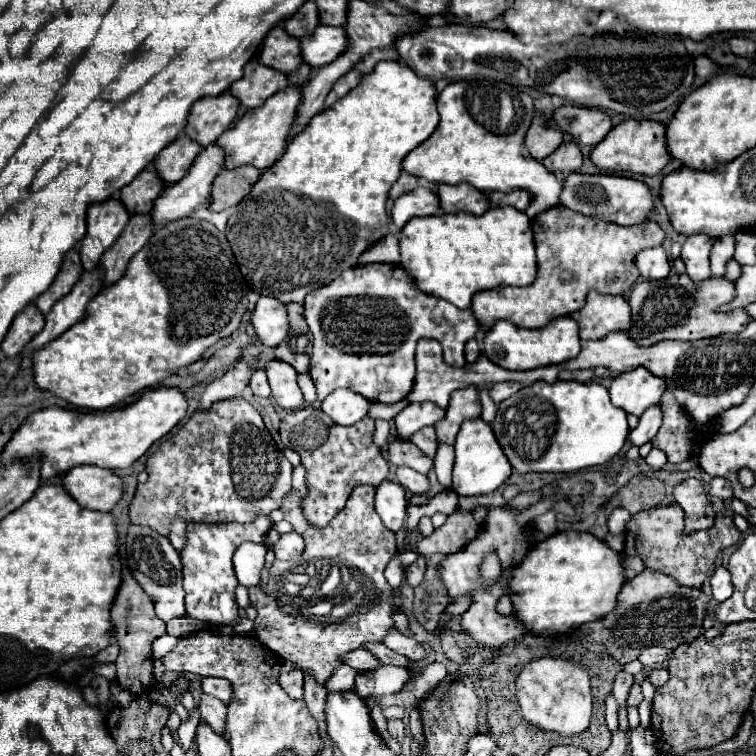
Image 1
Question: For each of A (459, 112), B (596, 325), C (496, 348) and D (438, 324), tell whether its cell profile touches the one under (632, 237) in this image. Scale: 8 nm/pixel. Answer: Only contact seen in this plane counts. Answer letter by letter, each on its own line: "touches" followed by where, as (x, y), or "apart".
A: touches (544, 210)
B: touches (601, 293)
C: touches (526, 327)
D: touches (474, 316)

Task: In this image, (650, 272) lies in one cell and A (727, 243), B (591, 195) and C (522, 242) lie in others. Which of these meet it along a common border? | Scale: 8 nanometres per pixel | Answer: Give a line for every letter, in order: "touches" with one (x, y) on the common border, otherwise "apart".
A: apart
B: apart
C: apart

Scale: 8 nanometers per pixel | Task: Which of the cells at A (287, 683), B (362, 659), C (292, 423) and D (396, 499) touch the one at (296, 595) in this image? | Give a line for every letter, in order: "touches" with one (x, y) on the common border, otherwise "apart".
A: touches (294, 663)
B: touches (351, 651)
C: touches (308, 495)
D: touches (379, 514)

